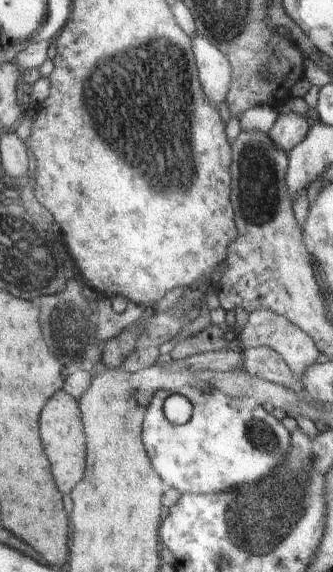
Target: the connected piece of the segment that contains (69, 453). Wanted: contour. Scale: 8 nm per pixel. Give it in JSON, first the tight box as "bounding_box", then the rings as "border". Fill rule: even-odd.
{"bounding_box":[40,391,86,495],"border":[[[58,391],[52,397],[52,403],[44,407],[44,419],[40,421],[40,431],[44,431],[44,449],[52,465],[52,475],[56,475],[60,491],[68,495],[76,487],[76,483],[84,477],[86,467],[86,433],[82,423],[82,411],[78,411],[78,403],[68,393]]]}

